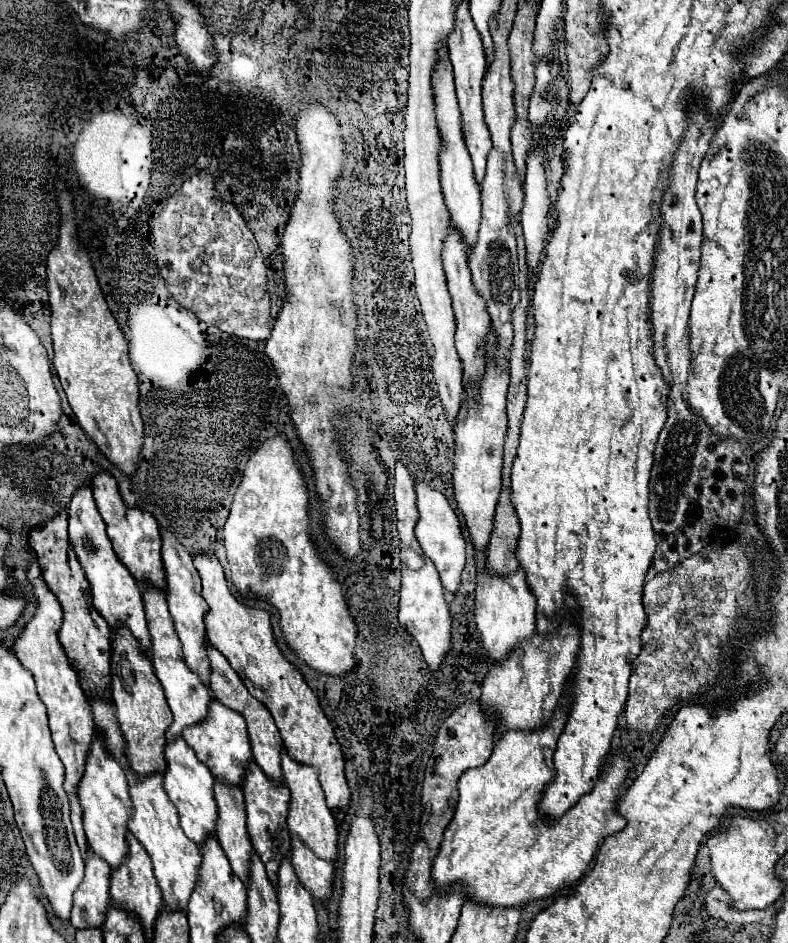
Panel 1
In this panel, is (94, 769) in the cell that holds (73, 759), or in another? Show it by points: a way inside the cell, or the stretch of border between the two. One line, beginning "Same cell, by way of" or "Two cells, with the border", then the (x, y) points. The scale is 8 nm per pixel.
Two cells, with the border (88, 849), (80, 804), (78, 799), (76, 799), (76, 785), (79, 783), (80, 777), (83, 777), (87, 754), (89, 753), (91, 742), (97, 734)

